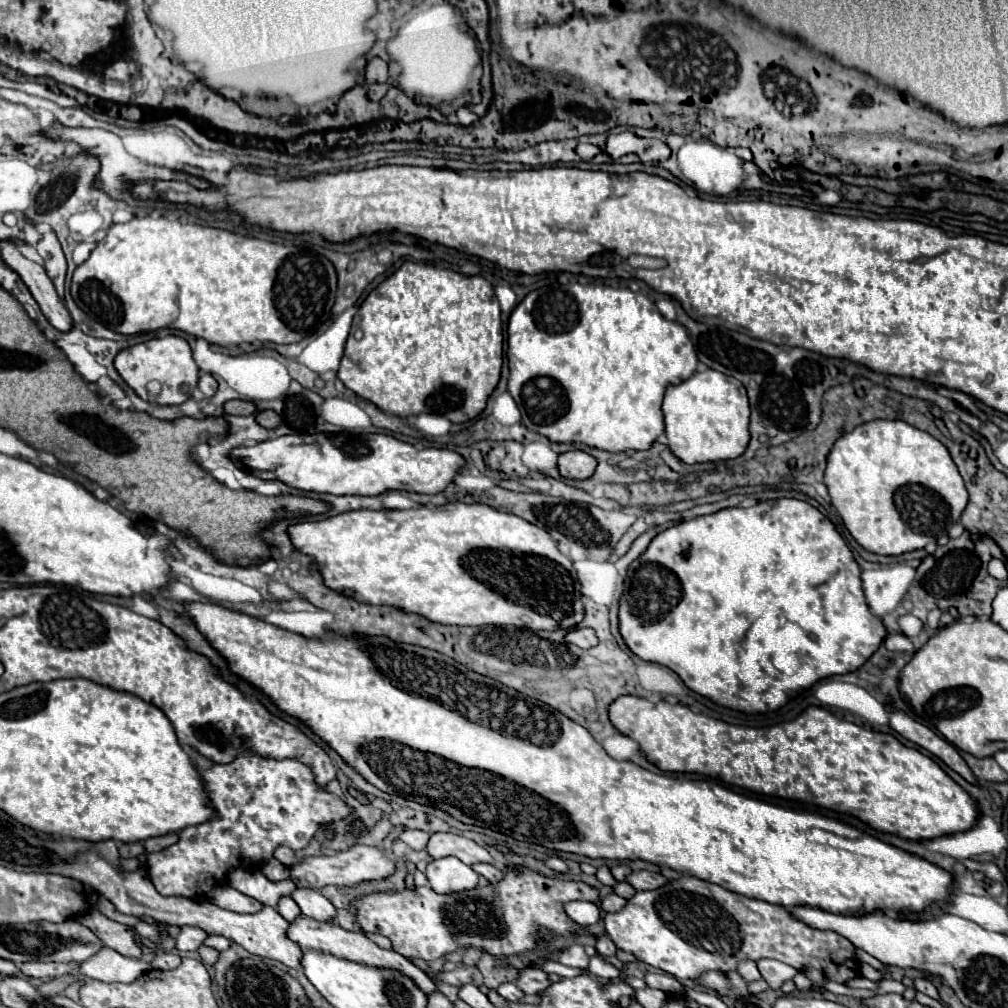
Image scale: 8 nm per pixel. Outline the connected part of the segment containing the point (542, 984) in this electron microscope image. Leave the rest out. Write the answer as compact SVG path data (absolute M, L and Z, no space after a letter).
M525 967L519 971L519 975L515 977L513 981L519 989L523 989L525 993L533 993L533 995L539 995L543 993L547 987L549 987L549 979L547 979L547 973L543 973L541 969L531 969L531 967Z

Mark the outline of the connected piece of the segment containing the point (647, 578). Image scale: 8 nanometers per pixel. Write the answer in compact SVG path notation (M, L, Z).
M799 499L761 501L759 505L747 507L747 509L729 507L713 515L703 515L691 521L681 521L661 531L649 543L647 551L639 559L635 559L627 571L625 593L619 605L619 629L621 629L625 643L637 657L669 667L683 679L683 683L691 691L723 707L731 707L731 709L745 711L745 713L765 713L765 711L779 709L791 697L799 695L801 691L815 685L817 681L827 679L831 675L843 675L843 673L851 673L859 669L879 649L883 637L887 635L881 619L875 617L867 607L867 601L861 589L861 569L857 561L853 559L851 549L845 545L835 525L823 513L819 513L813 505L799 501Z

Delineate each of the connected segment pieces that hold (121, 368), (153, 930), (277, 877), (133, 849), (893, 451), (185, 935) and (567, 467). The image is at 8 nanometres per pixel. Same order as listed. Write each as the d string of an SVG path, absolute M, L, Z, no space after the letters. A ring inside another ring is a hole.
M175 335L151 339L151 341L137 343L133 347L119 351L119 355L115 357L115 369L141 399L155 401L159 405L181 405L183 401L187 401L191 397L193 389L197 387L197 379L199 379L199 367L193 361L189 343L181 337L175 337ZM149 381L161 383L161 391L157 397L147 395Z
M139 923L139 925L137 925L137 933L139 933L139 937L143 937L143 939L147 939L147 941L159 943L159 927L157 927L157 925Z
M269 859L263 867L263 873L265 877L269 877L271 881L283 881L283 879L289 879L291 877L291 871L287 867L283 867L279 861L275 859Z
M119 843L121 857L139 857L145 849L143 843Z
M875 419L841 435L827 455L825 485L833 507L853 539L863 549L879 555L901 555L905 551L923 549L927 543L937 541L939 535L945 533L943 529L957 523L967 505L963 477L959 475L947 447L929 433L899 419Z
M181 927L181 933L175 937L177 951L197 951L199 945L207 939L207 933L199 927Z
M567 451L559 455L559 471L567 479L589 479L595 473L597 459L585 451Z

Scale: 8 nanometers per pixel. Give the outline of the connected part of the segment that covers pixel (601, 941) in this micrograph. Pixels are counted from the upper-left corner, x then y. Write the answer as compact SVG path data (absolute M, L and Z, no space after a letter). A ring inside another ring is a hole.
M599 935L597 937L597 943L595 943L595 949L597 949L597 953L599 955L603 955L603 957L613 957L615 955L615 945L611 943L611 939L607 937L607 935Z

